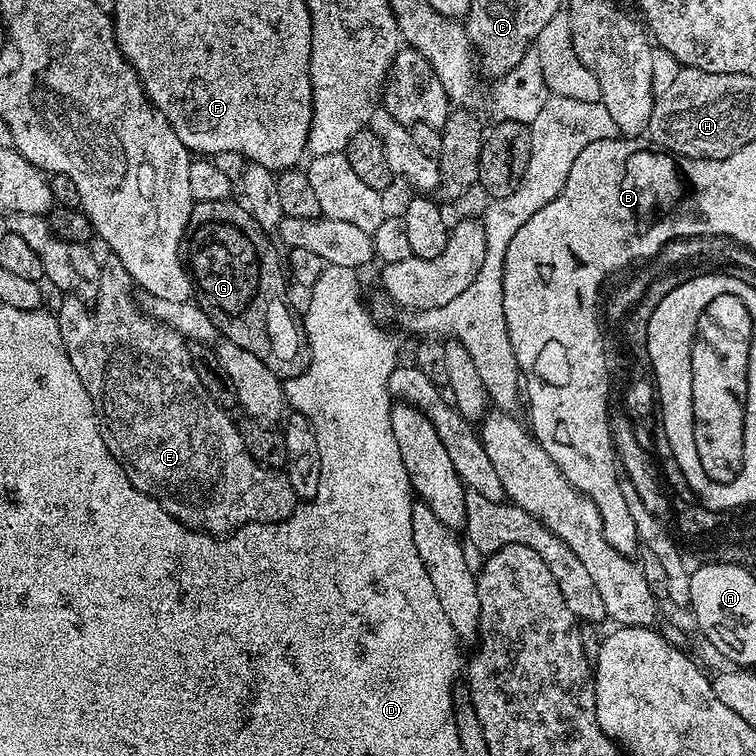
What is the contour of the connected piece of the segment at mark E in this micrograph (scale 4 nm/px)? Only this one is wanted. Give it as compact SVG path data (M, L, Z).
M108 258L108 261L103 261L100 289L91 307L85 301L75 298L64 298L61 301L60 309L55 309L54 315L58 322L58 330L62 334L62 346L66 346L66 354L70 354L70 366L74 366L78 378L82 378L82 386L86 386L86 394L90 394L90 402L94 402L96 419L100 422L100 433L104 439L104 445L110 450L110 454L114 454L116 461L127 472L128 481L131 482L135 491L154 498L162 506L162 510L166 510L166 514L170 514L179 524L195 528L197 532L206 532L209 536L226 536L244 524L277 524L290 518L290 514L298 507L298 497L290 486L288 477L284 475L283 471L267 468L254 462L254 458L250 458L244 440L240 436L237 421L235 419L232 421L228 417L231 415L225 409L218 407L214 398L210 398L210 394L206 394L206 386L202 386L202 382L198 382L198 374L194 374L192 365L192 354L184 337L170 326L153 320L151 316L144 315L137 297L134 295L134 285L130 274L126 270L126 266L122 266L120 260Z

